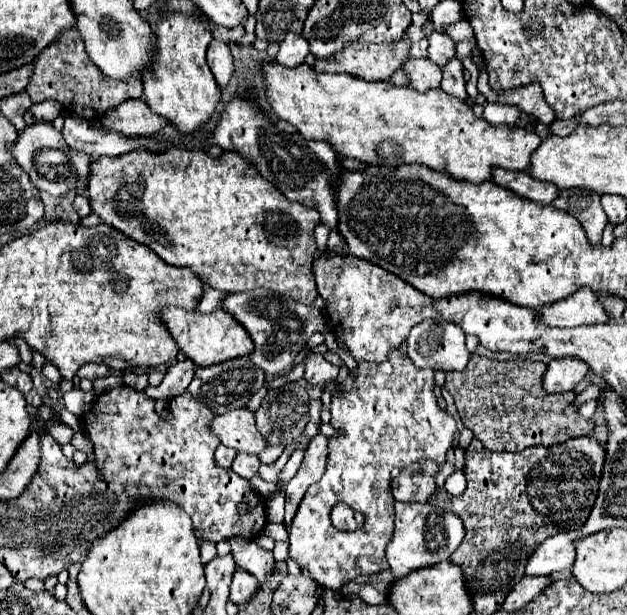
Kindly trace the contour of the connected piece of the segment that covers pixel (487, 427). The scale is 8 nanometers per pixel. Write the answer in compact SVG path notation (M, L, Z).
M471 355L471 359L463 371L447 372L447 391L453 395L459 417L467 429L473 431L473 435L483 443L483 447L492 452L501 451L523 451L533 445L559 445L567 439L573 437L583 437L589 435L593 429L591 419L583 419L577 413L577 407L573 405L573 393L565 395L547 395L541 391L541 377L545 373L545 363L541 361L529 361L529 359L517 359L517 361L497 361L497 359L487 359L479 355Z

